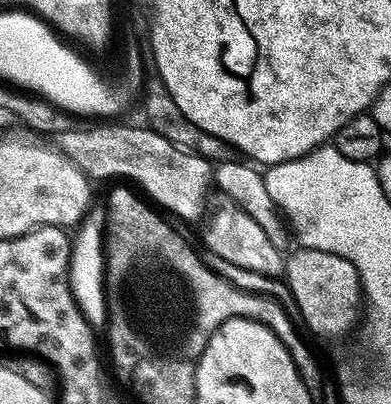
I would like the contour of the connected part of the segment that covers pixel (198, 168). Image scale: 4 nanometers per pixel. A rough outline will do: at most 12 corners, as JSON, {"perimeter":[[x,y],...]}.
{"perimeter":[[62,128],[90,179],[138,181],[162,210],[206,216],[211,165],[154,129]]}

